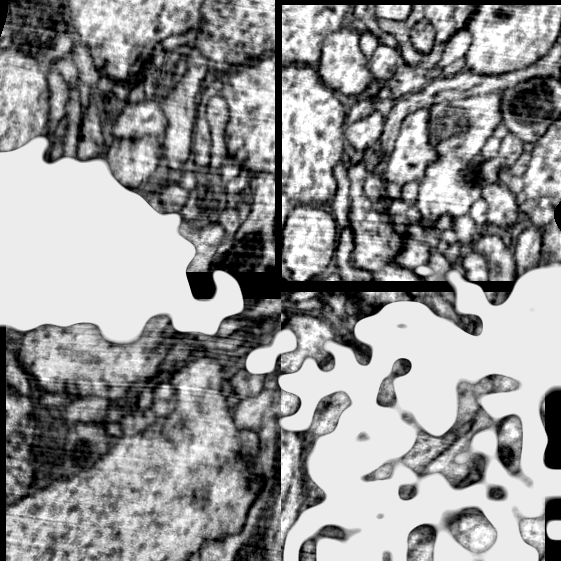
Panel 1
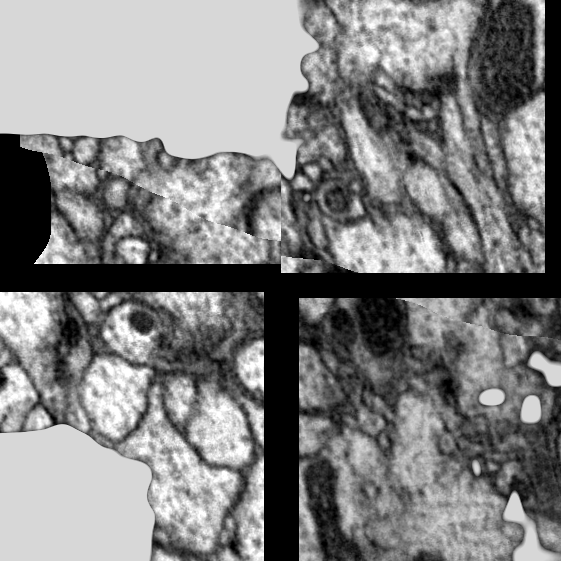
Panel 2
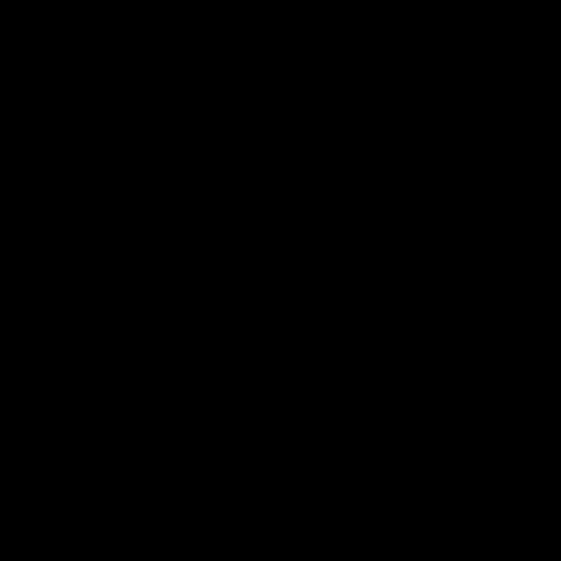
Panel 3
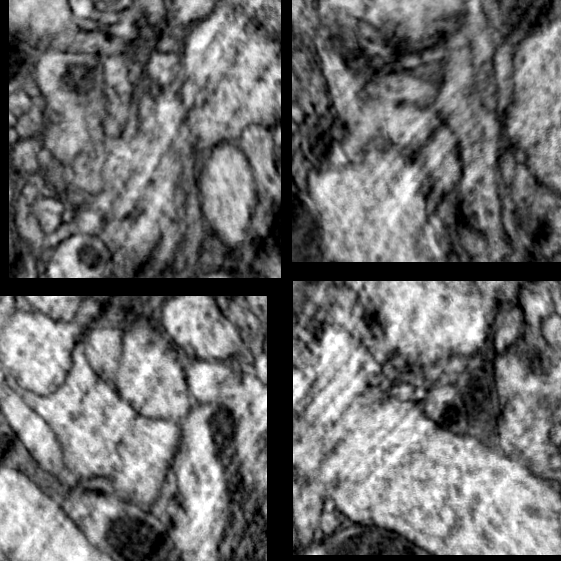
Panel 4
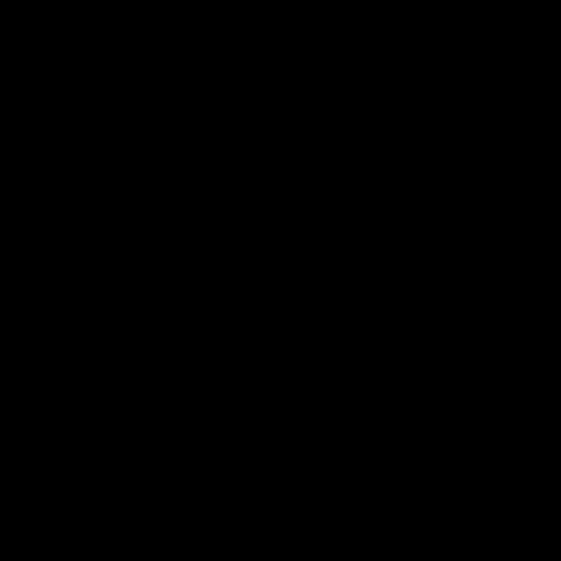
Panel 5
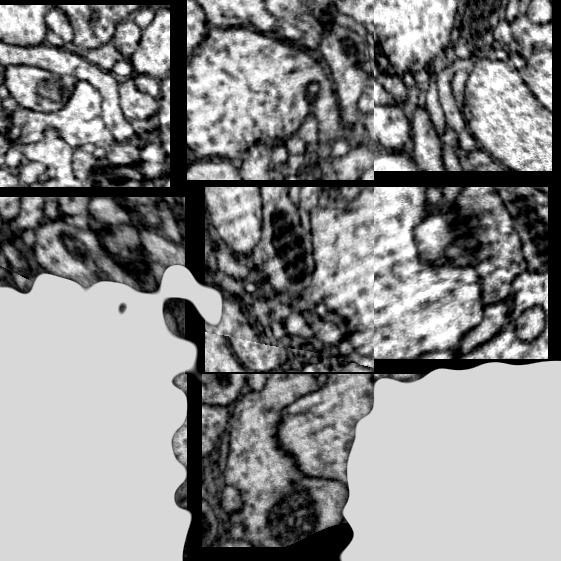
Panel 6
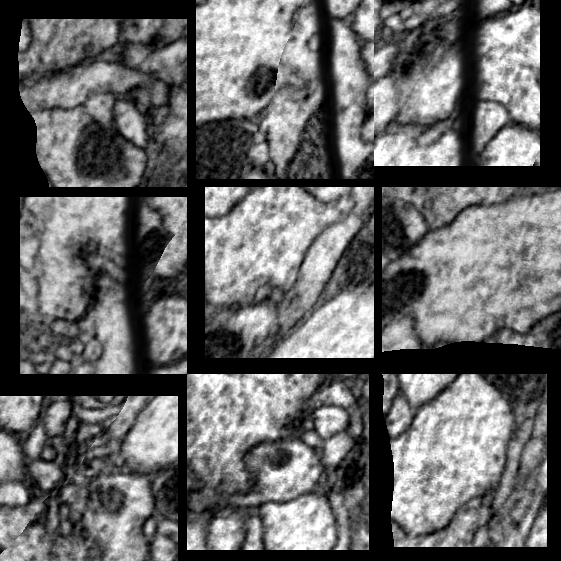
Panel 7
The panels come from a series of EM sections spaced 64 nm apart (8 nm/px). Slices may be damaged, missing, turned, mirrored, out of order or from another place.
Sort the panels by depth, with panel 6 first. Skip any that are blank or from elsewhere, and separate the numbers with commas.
6, 1, 4, 2, 7

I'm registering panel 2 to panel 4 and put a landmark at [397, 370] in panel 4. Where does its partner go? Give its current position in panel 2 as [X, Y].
[467, 440]

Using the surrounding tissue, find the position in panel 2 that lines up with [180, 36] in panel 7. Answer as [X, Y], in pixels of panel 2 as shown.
[503, 304]

